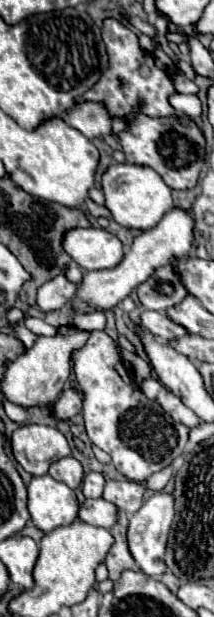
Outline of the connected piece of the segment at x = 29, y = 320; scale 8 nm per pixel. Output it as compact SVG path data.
M25 316L25 318L23 318L23 324L25 324L25 328L29 328L35 336L55 336L55 334L57 334L55 326L47 324L47 322L45 322L45 320L41 320L41 318Z

